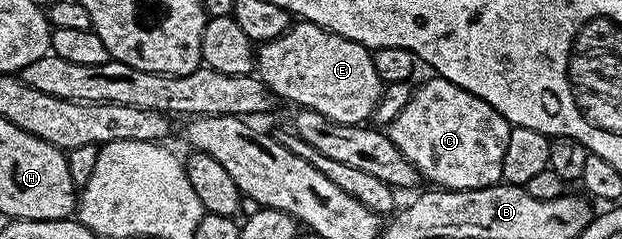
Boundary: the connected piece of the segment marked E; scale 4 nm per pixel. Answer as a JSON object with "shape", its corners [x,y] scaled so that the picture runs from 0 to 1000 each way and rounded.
{"shape":[[[477,92],[466,113],[465,130],[457,134],[449,159],[431,167],[428,184],[418,188],[410,218],[410,301],[412,314],[424,343],[439,389],[441,406],[466,418],[468,431],[477,435],[479,456],[498,452],[513,477],[519,477],[526,494],[532,494],[540,519],[587,519],[598,490],[600,469],[606,452],[606,431],[613,406],[614,347],[608,301],[603,297],[603,259],[600,255],[600,222],[595,205],[584,197],[577,176],[564,176],[564,159],[551,159],[545,142],[529,134],[523,117],[513,113],[510,100],[495,92]]]}

